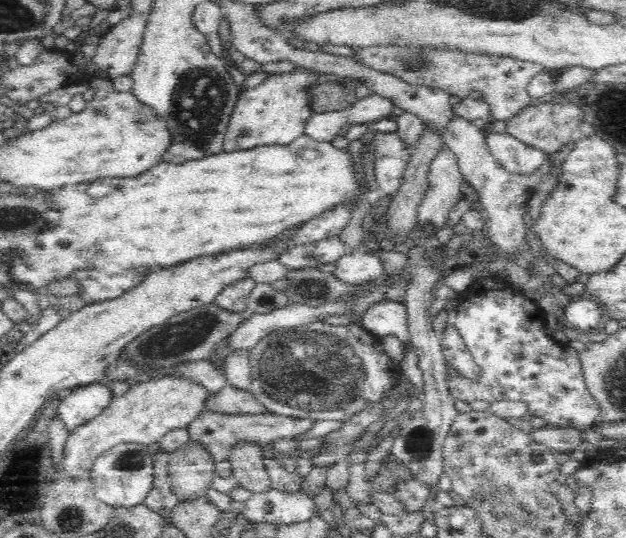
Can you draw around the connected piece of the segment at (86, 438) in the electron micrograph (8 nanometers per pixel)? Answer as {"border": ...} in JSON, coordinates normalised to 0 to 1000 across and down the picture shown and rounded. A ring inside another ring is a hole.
{"border":[[[270,697],[235,710],[219,710],[195,736],[184,736],[177,749],[137,792],[107,814],[104,868],[113,887],[142,874],[149,857],[190,823],[225,823],[238,829],[252,822],[265,805],[302,794],[305,784],[334,764],[337,734],[327,712],[304,699]]]}

